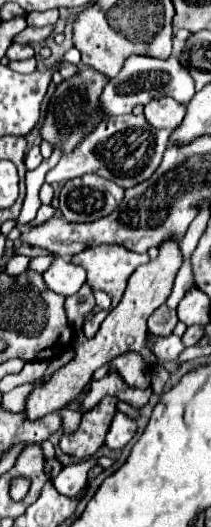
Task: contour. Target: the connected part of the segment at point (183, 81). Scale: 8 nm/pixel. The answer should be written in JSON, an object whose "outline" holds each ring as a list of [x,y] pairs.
{"outline":[[[130,56],[120,70],[116,78],[112,78],[102,96],[100,96],[100,108],[108,116],[120,116],[120,114],[130,114],[134,106],[138,104],[148,104],[150,100],[158,100],[164,96],[172,96],[180,104],[188,104],[190,98],[194,96],[194,82],[188,70],[184,70],[178,62],[176,56],[170,56],[168,60],[158,60],[150,56]]]}

